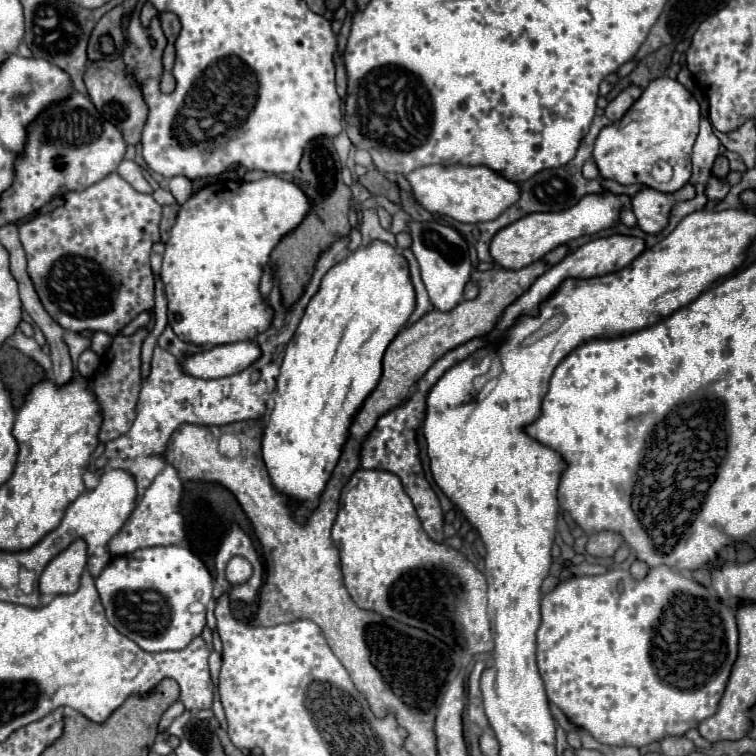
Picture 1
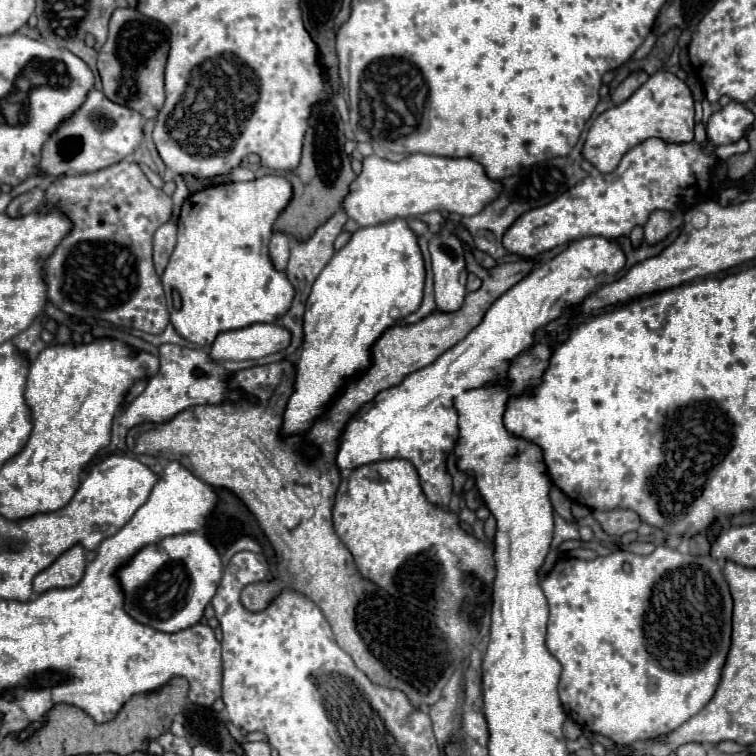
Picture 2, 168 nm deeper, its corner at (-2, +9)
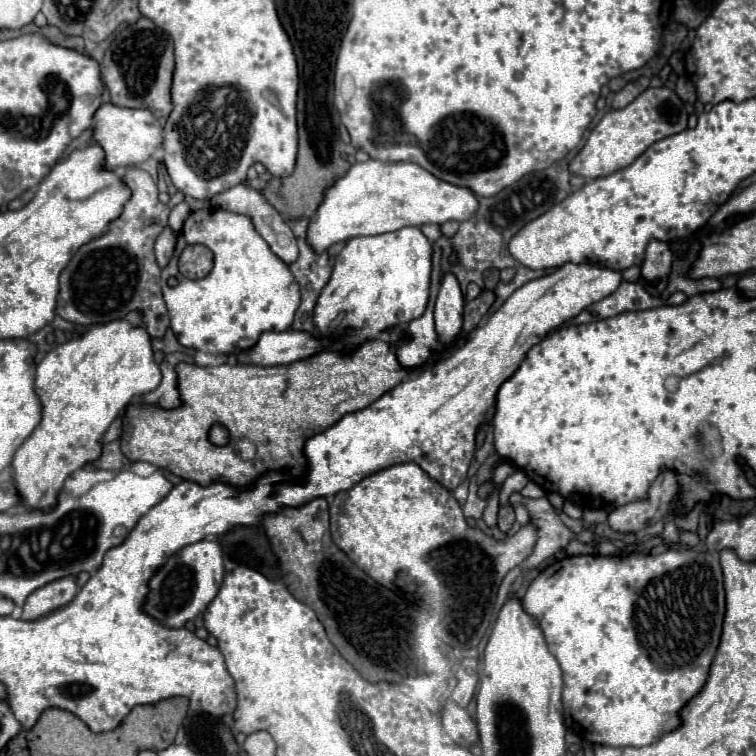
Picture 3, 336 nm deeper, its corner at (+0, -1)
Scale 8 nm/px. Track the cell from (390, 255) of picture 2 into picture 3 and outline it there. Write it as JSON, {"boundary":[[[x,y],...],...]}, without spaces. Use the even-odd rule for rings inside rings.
{"boundary":[[[419,227],[375,237],[353,237],[335,259],[329,283],[317,297],[313,325],[319,337],[341,337],[343,351],[377,337],[387,327],[405,327],[423,315],[429,299],[431,243]]]}

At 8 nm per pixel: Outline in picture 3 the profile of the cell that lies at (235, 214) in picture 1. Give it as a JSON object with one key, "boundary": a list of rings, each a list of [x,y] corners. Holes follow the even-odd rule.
{"boundary":[[[199,209],[187,217],[183,229],[179,231],[175,253],[169,265],[161,273],[163,299],[167,303],[171,329],[177,341],[183,347],[197,349],[211,355],[235,355],[243,349],[253,347],[265,329],[277,329],[277,331],[289,329],[289,325],[293,323],[295,311],[299,307],[299,287],[291,285],[293,281],[295,279],[289,267],[269,249],[267,241],[255,231],[255,225],[251,223],[251,219],[247,219],[247,215],[239,215],[237,211],[223,211],[223,209]],[[195,243],[209,247],[215,255],[213,269],[203,279],[187,279],[177,269],[181,251],[187,245],[195,245]]]}

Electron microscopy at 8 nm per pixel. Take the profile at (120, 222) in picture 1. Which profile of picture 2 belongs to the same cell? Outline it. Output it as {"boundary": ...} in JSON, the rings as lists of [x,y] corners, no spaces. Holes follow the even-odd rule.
{"boundary":[[[125,159],[95,173],[61,177],[45,193],[45,203],[61,207],[73,221],[71,233],[59,243],[43,267],[43,277],[49,287],[49,301],[73,317],[103,319],[119,327],[141,329],[153,335],[163,333],[169,325],[169,313],[161,277],[153,267],[151,241],[157,227],[167,223],[171,217],[171,197],[161,189],[155,189],[135,161]]]}

